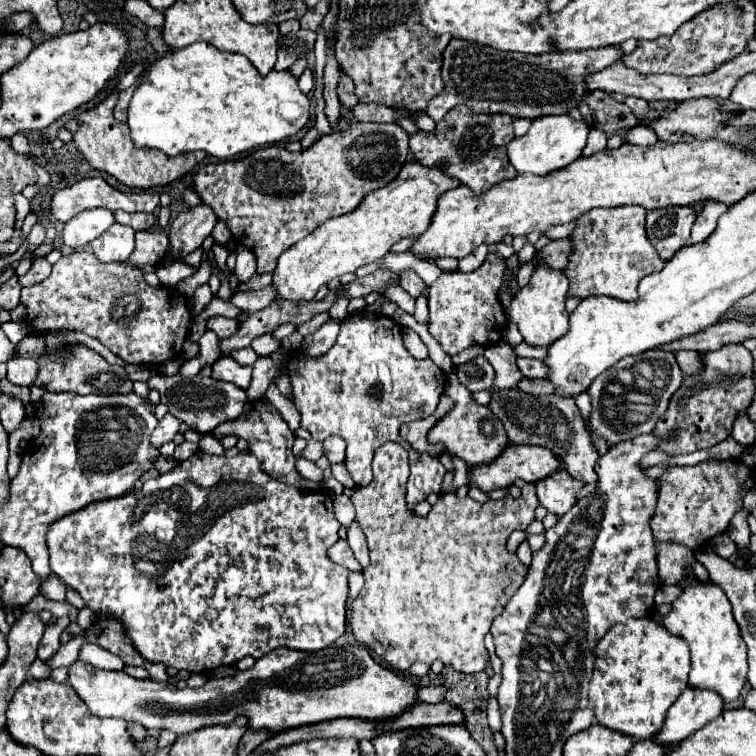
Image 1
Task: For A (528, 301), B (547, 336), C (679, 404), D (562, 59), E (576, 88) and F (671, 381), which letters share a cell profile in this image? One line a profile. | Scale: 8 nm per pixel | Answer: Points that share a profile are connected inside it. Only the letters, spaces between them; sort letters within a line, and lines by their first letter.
A B
C
D E
F

